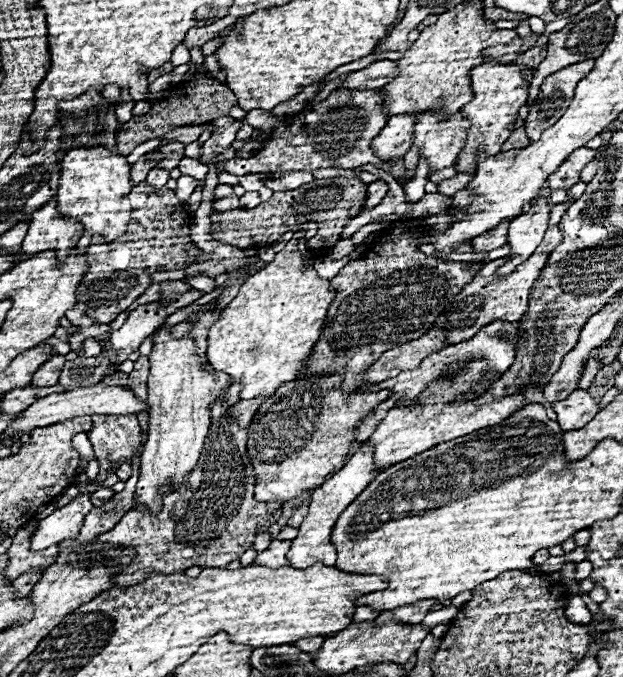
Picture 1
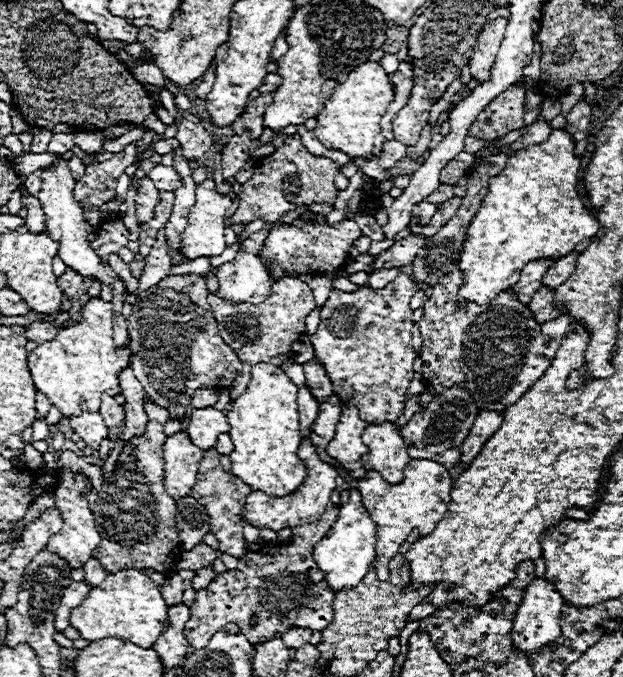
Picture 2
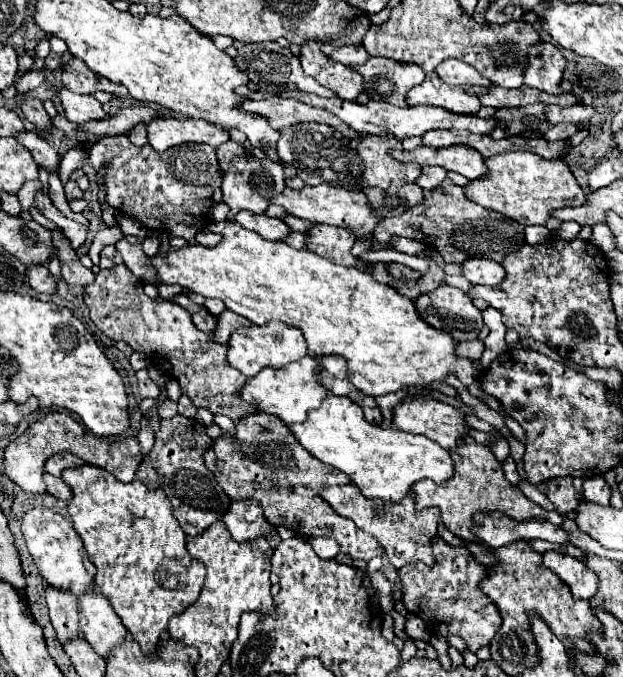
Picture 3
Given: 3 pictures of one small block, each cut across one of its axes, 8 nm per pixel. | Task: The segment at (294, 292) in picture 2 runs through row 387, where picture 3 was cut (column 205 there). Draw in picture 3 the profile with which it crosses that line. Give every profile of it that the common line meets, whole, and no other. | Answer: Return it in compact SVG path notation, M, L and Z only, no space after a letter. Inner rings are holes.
M200 230L196 234L196 244L200 244L200 246L208 246L208 248L210 246L218 246L220 240L222 240L222 236L220 234L214 234L210 230Z

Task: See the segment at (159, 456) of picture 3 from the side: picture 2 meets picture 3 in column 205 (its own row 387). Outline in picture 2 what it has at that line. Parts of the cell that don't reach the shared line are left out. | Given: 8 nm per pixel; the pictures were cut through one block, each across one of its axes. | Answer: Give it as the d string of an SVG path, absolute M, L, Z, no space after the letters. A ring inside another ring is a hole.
M454 268L450 274L442 276L442 280L432 286L432 294L424 304L424 316L418 322L420 334L422 334L422 376L424 384L434 386L434 392L448 390L456 384L466 386L466 390L472 394L474 404L478 410L492 410L492 412L504 412L510 404L518 402L536 380L540 380L550 366L550 362L556 356L558 342L550 336L542 336L538 332L538 322L534 322L532 312L528 312L526 304L518 302L512 290L500 292L490 304L478 306L478 304L466 304L456 306L456 292L460 286L462 274L458 268Z

